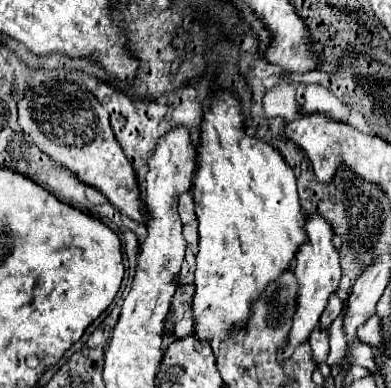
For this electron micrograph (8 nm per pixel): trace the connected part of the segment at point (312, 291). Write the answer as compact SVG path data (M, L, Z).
M311 214L305 220L305 232L307 240L301 244L301 248L295 254L295 276L299 280L299 294L297 294L297 312L293 318L293 328L289 334L289 344L277 354L277 360L283 362L291 352L295 350L297 344L305 342L309 334L319 326L319 316L327 306L327 298L337 290L339 278L341 278L341 266L339 266L339 256L333 246L333 228L329 220L325 220L321 214Z

